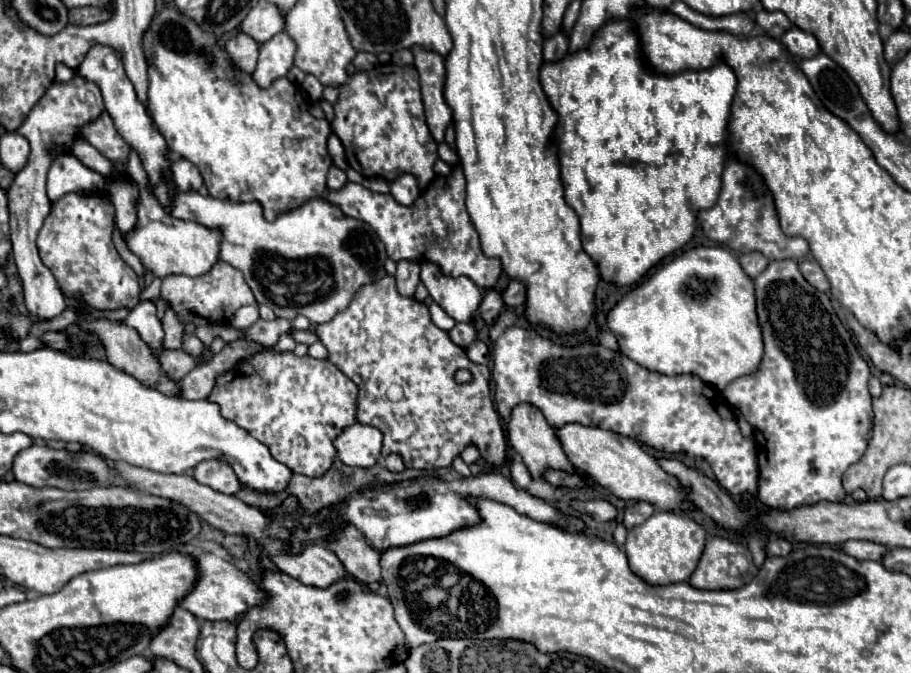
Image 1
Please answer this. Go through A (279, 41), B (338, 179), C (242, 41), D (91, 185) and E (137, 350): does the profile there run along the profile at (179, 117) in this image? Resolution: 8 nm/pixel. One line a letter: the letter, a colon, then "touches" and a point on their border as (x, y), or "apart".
A: touches (263, 87)
B: touches (326, 176)
C: touches (234, 66)
D: apart
E: apart

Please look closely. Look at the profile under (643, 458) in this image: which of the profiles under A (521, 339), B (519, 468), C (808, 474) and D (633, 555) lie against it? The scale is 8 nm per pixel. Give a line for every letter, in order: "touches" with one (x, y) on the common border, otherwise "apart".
A: touches (601, 428)
B: apart
C: apart
D: touches (665, 510)

